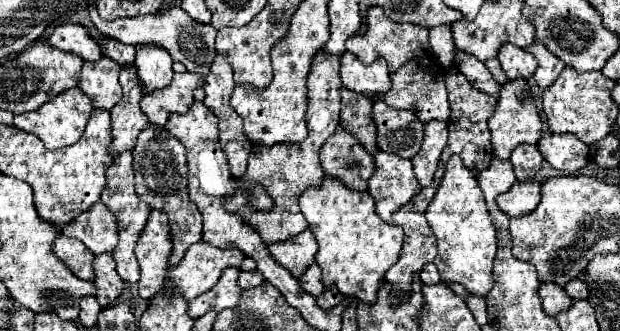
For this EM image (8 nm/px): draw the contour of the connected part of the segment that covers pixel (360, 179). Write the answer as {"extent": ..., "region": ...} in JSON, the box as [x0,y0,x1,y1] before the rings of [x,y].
{"extent":[319,126,375,190],"region":[[[337,126],[337,130],[321,146],[319,154],[325,176],[333,176],[345,182],[351,190],[367,190],[367,180],[373,174],[375,160],[363,150],[363,144],[357,138]]]}

